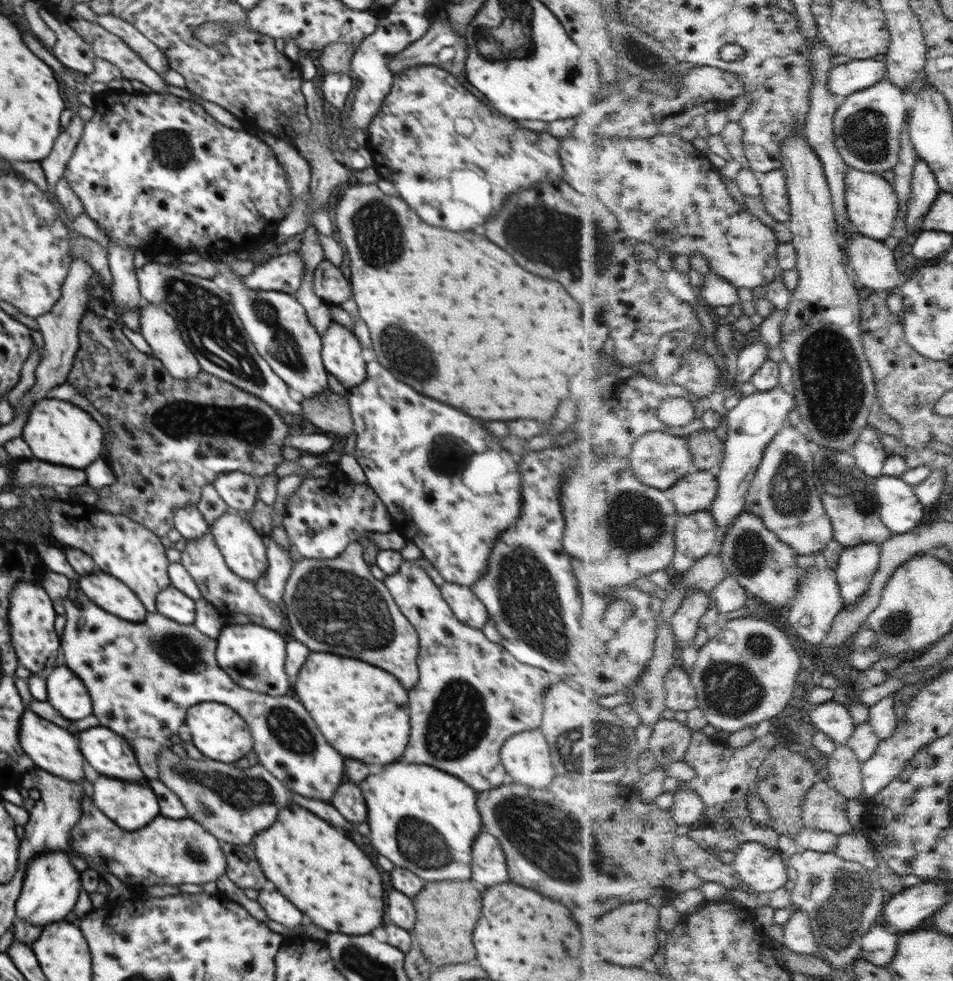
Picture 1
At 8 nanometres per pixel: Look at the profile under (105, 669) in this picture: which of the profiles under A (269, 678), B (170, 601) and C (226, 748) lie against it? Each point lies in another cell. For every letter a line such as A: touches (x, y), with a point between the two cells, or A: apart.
A: touches (240, 685)
B: touches (172, 619)
C: touches (230, 708)

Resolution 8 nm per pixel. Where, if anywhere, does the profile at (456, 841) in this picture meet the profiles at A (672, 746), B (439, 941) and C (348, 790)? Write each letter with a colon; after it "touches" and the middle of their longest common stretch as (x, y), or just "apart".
A: apart
B: touches (448, 879)
C: touches (364, 800)

